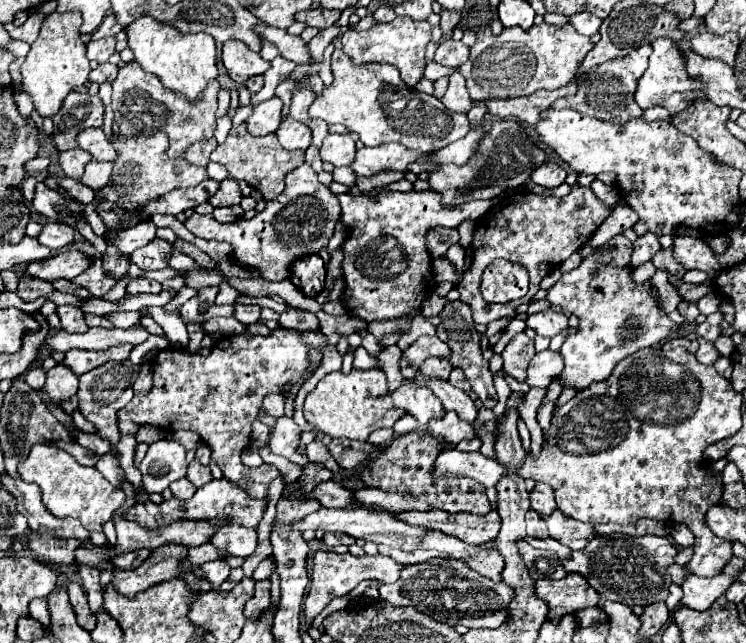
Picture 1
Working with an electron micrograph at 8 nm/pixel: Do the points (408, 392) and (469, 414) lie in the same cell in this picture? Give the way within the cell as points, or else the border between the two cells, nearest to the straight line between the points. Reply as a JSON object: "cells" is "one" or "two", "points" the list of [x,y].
{"cells":"two","points":[[413,379],[417,382],[417,386],[426,386],[429,390],[432,390],[432,393],[440,399],[442,407],[446,411]]}

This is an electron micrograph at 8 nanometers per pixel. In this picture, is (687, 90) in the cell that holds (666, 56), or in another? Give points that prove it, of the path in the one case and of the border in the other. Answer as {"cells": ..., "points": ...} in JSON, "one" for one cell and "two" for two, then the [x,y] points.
{"cells":"one","points":[[661,81]]}

